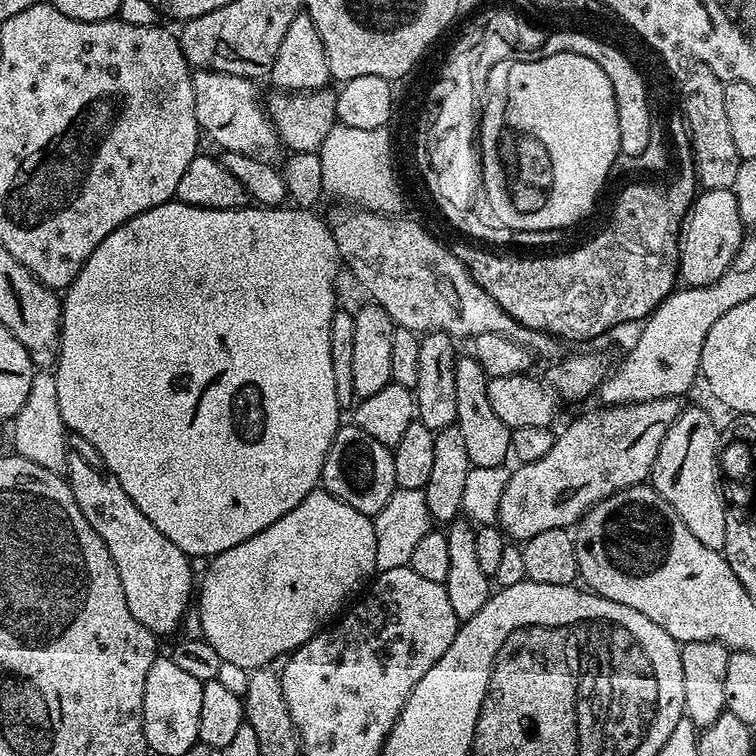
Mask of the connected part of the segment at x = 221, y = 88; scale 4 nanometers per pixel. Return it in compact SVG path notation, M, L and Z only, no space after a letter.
M196 70L192 72L192 85L194 86L194 114L196 124L201 133L208 136L224 152L237 152L246 156L268 154L272 147L277 147L278 137L276 128L266 111L265 105L256 101L256 84L247 80L245 76L231 76L225 72L205 72Z

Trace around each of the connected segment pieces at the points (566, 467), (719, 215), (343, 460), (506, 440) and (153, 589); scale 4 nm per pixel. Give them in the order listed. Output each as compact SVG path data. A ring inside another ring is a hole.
M675 396L647 400L637 404L614 404L597 407L597 412L584 412L572 420L564 429L559 429L554 446L538 462L520 464L511 473L505 489L502 490L497 510L497 521L505 537L516 542L534 538L542 530L555 528L571 529L580 523L591 508L623 488L645 483L651 477L654 458L662 446L662 438L674 426L682 411L681 401Z
M731 188L701 191L688 209L684 227L680 229L679 279L690 288L718 282L718 278L726 274L726 266L734 262L734 254L738 254L738 246L745 235L746 226L738 214L735 192Z
M340 427L324 459L320 475L323 491L334 494L346 502L346 506L354 506L354 510L375 518L397 489L392 454L393 449L389 445L378 442L378 438L370 438L370 434L360 428Z
M464 354L456 361L456 424L466 441L466 454L470 458L473 468L498 467L509 459L512 451L512 429L494 414L488 398L489 377L485 376L482 366L472 359L471 355Z
M76 454L69 455L66 479L74 494L74 502L78 502L82 518L90 522L98 538L102 538L106 550L110 550L110 558L118 570L118 578L122 578L122 590L126 594L126 606L130 606L130 614L134 614L134 618L138 618L138 622L142 622L142 626L146 626L157 637L163 638L167 632L174 631L179 624L181 626L189 611L188 599L191 596L193 599L194 596L194 573L190 557L178 550L178 546L174 546L174 542L170 542L170 538L166 538L166 534L162 534L162 530L158 530L158 526L154 526L154 522L150 522L150 518L146 518L146 514L142 514L142 510L138 510L134 502L130 502L130 494L122 490L118 478L93 464L87 464Z

